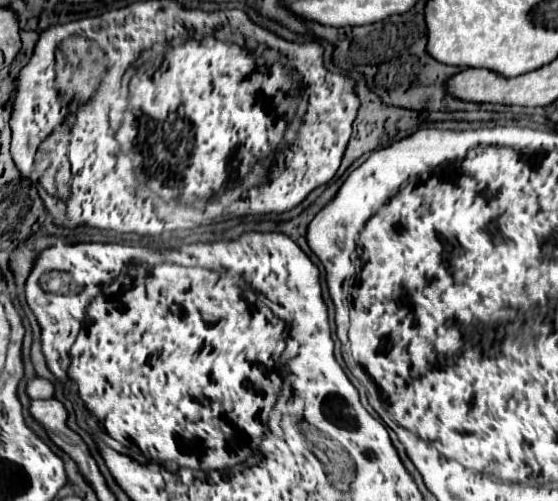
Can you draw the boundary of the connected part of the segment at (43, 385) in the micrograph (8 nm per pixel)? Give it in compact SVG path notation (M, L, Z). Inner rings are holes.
M34 379L28 383L28 395L32 399L50 399L54 397L54 383L48 379Z

